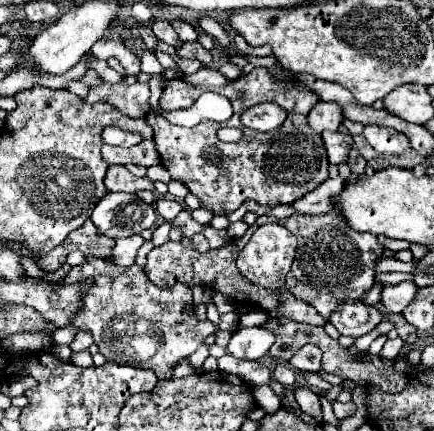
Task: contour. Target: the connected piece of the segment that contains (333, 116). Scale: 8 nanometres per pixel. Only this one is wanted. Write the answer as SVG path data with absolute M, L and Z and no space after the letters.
M317 102L313 106L313 110L307 116L307 124L315 130L315 132L323 132L323 130L337 130L343 122L341 116L341 108L337 108L337 104L325 104L325 102Z

